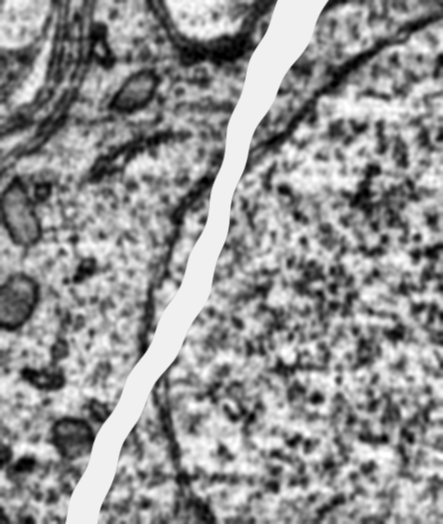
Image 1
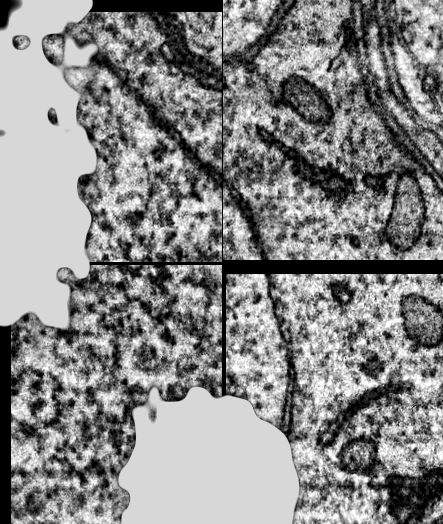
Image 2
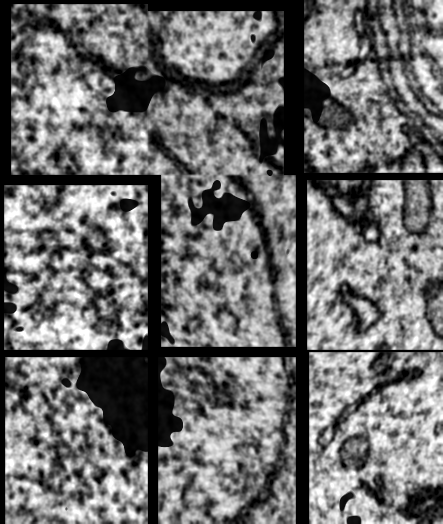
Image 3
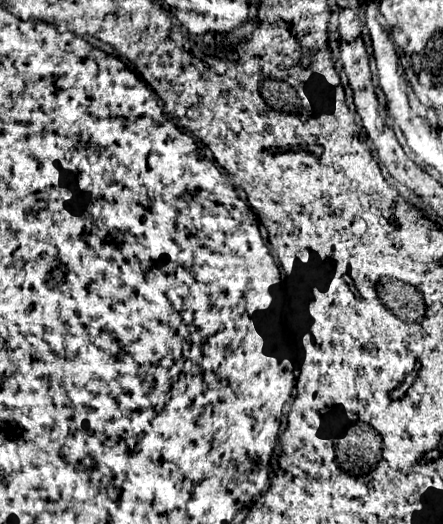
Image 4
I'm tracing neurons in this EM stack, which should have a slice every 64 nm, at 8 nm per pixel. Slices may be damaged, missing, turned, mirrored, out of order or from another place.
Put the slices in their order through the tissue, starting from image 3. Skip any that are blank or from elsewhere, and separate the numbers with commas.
3, 2, 1, 4

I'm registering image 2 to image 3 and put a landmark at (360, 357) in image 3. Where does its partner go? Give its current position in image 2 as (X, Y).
(346, 360)

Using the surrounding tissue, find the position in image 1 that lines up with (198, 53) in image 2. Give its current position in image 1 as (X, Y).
(237, 35)

